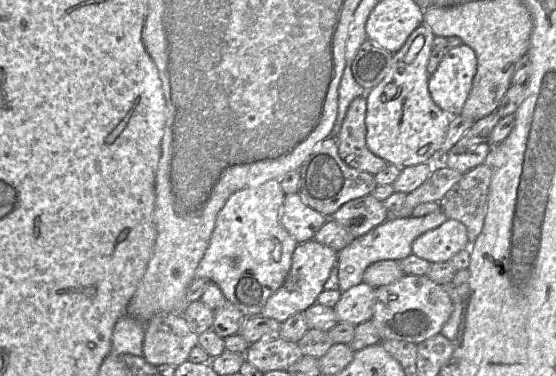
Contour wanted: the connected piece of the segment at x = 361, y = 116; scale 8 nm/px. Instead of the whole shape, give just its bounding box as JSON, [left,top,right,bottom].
[336,96,387,176]

